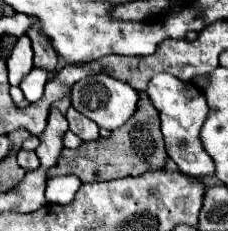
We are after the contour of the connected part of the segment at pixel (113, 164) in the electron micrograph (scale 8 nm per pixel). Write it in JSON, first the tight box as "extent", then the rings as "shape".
{"extent":[47,94,169,184],"shape":[[[141,94],[137,114],[133,114],[133,118],[129,118],[121,128],[111,132],[111,136],[107,138],[99,138],[97,142],[83,142],[83,146],[75,150],[63,148],[57,164],[49,168],[47,178],[73,174],[83,184],[87,184],[87,182],[105,182],[105,180],[127,178],[127,176],[141,176],[149,170],[161,170],[167,158],[169,156],[165,152],[157,110],[153,108],[147,94]]]}

